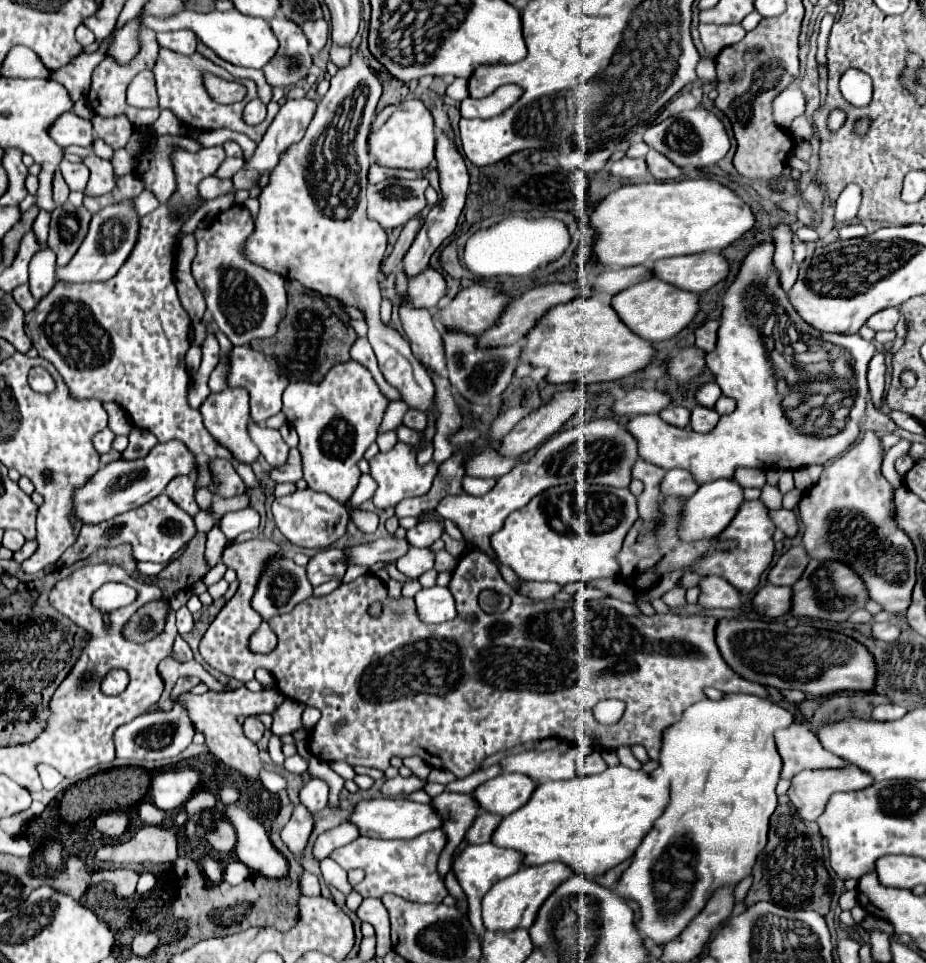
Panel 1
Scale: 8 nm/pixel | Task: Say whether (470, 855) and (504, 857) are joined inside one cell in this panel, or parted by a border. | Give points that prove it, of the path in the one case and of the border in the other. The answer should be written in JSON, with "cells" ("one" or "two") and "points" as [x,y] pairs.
{"cells":"one","points":[[484,859]]}

